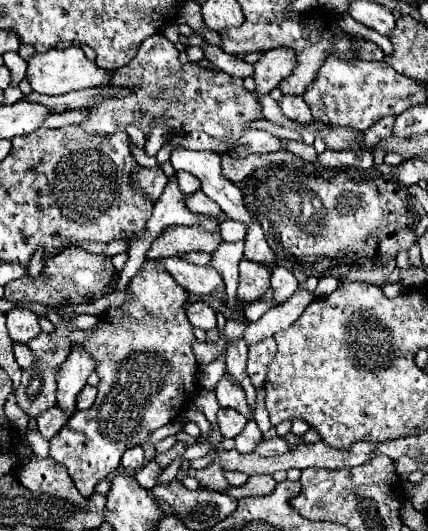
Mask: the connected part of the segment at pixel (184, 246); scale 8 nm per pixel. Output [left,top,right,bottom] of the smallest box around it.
[146,226,222,260]

